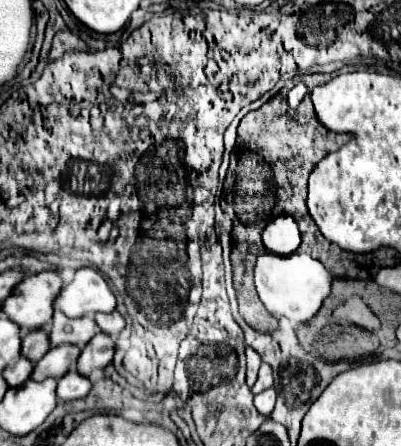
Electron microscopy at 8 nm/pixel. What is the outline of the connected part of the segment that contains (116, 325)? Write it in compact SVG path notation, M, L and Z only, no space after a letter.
M111 311L111 313L97 313L95 315L95 323L97 327L107 333L109 337L117 337L119 331L125 327L125 319L117 313L117 311Z

